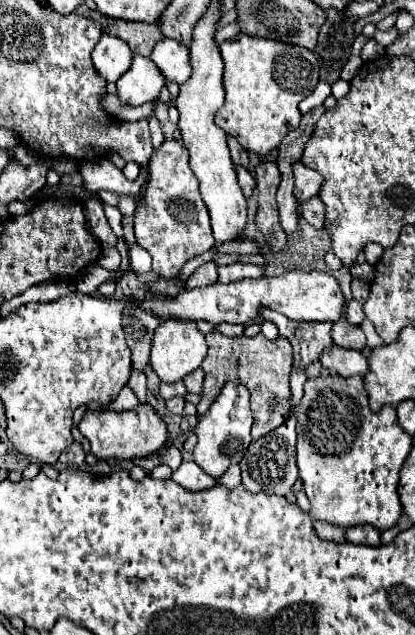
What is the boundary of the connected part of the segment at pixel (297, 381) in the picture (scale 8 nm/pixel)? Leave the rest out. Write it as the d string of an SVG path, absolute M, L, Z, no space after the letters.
M295 369L293 373L291 373L291 405L295 407L299 401L301 401L301 397L303 397L303 385L305 385L305 381L307 381L307 373L303 371L303 369Z

